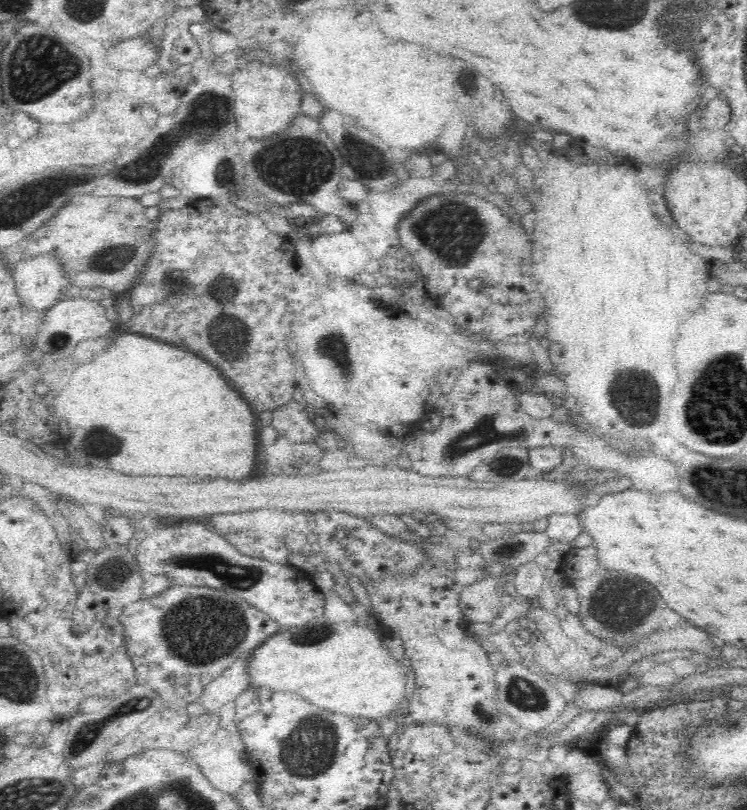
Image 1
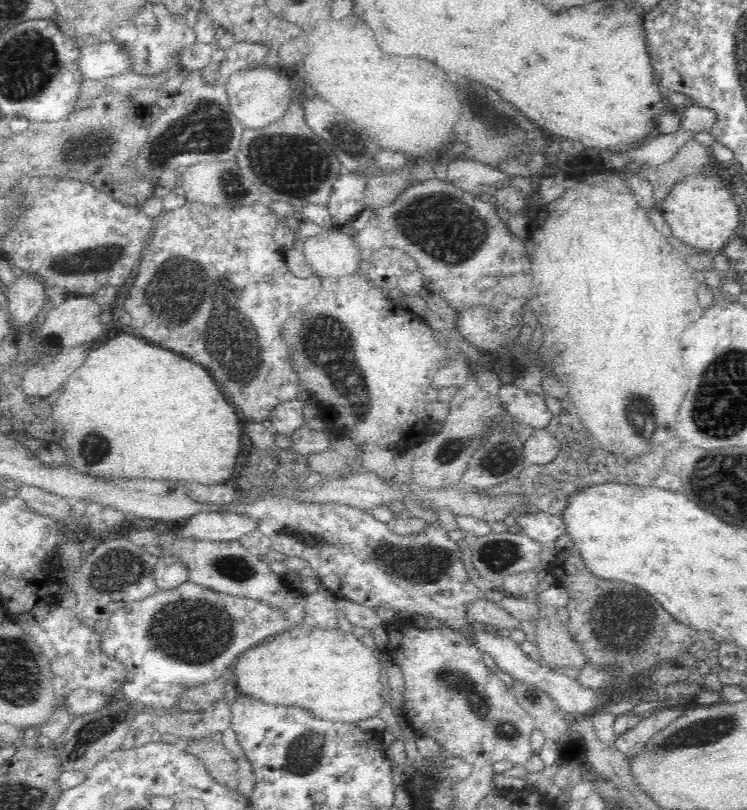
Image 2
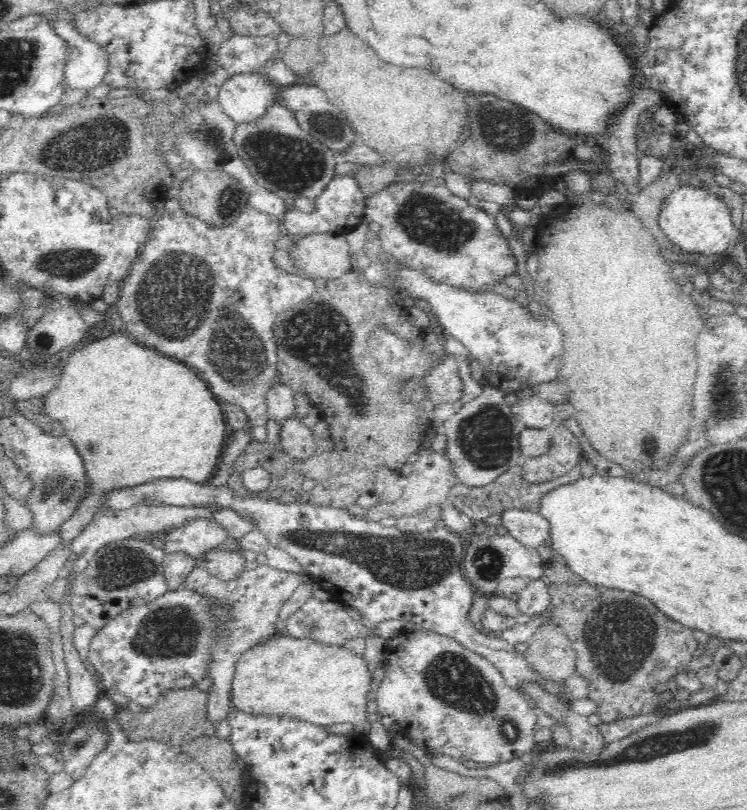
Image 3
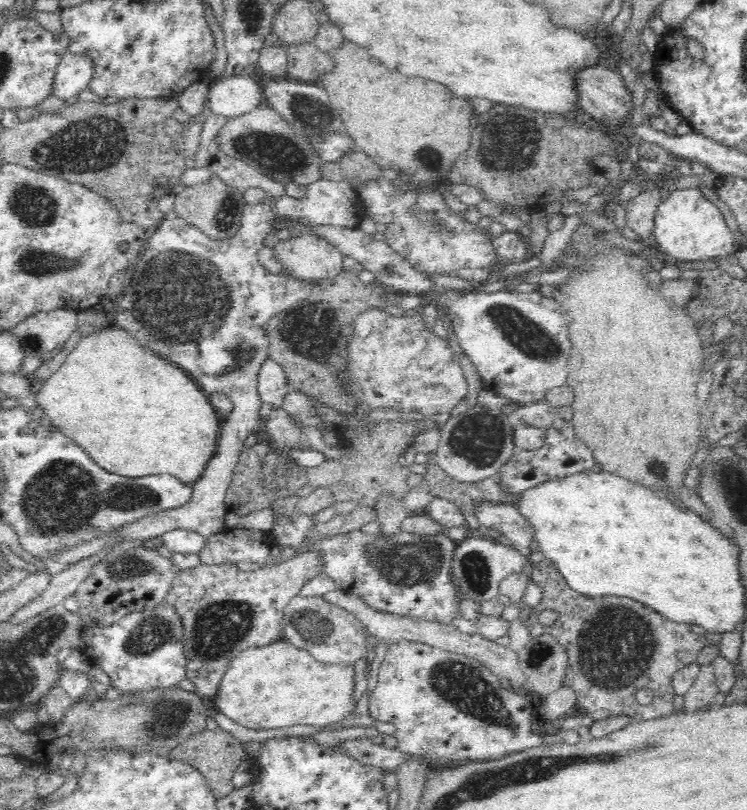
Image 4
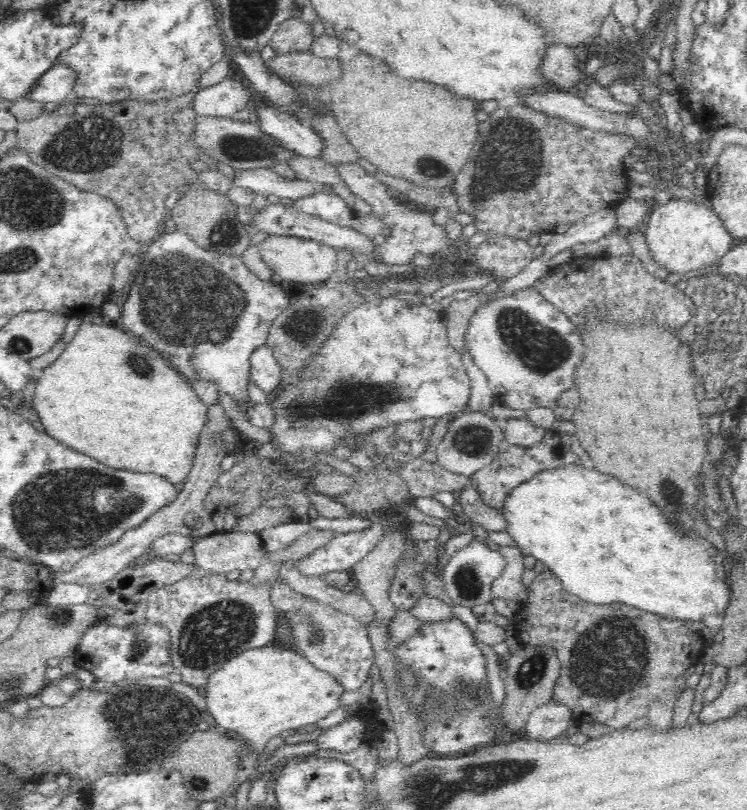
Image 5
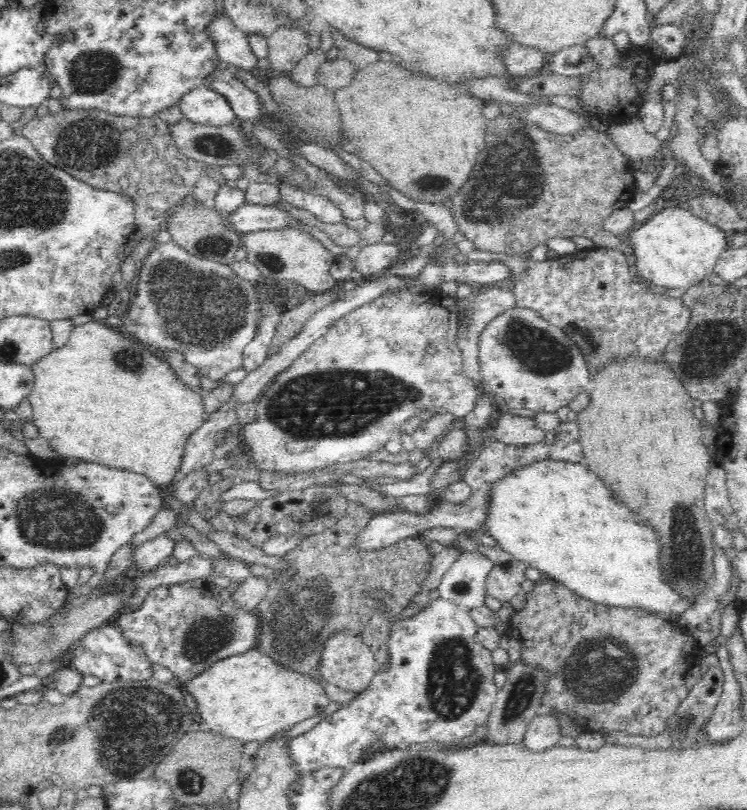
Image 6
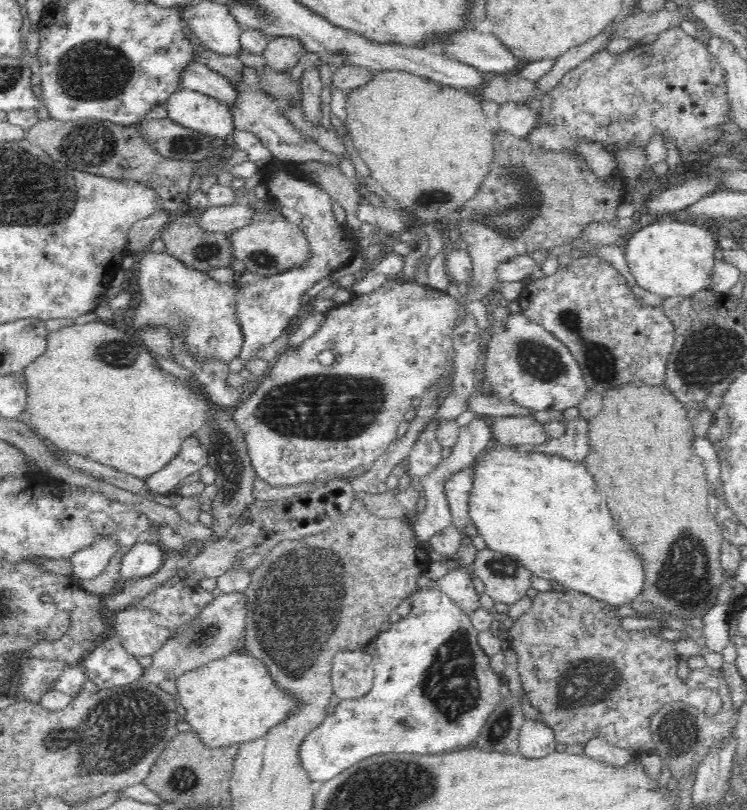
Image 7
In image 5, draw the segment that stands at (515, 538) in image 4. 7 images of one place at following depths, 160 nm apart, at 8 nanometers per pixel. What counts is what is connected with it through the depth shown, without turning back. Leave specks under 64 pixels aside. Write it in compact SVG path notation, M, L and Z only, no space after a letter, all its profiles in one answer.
M466 488L456 494L457 506L463 516L471 522L480 524L484 530L490 532L504 532L508 530L508 521L502 508L490 507L476 488Z

